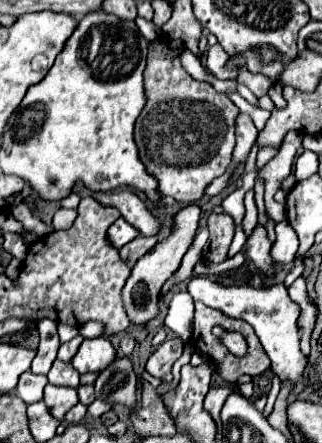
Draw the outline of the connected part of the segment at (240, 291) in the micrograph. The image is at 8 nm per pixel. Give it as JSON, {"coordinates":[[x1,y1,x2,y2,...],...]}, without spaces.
{"coordinates":[[194,274,188,280,188,294,194,300,204,302,206,306,216,308,230,318,246,320,254,328,266,354,270,356,272,370,280,376,280,380,288,378,296,384,290,400,298,396,298,392,302,390,302,372,306,368,306,356,300,352,300,330,298,330,300,308,296,302,290,300,284,282,268,286,268,288,252,288,252,286,240,286,240,284,222,284,218,280,210,280,206,276]]}

